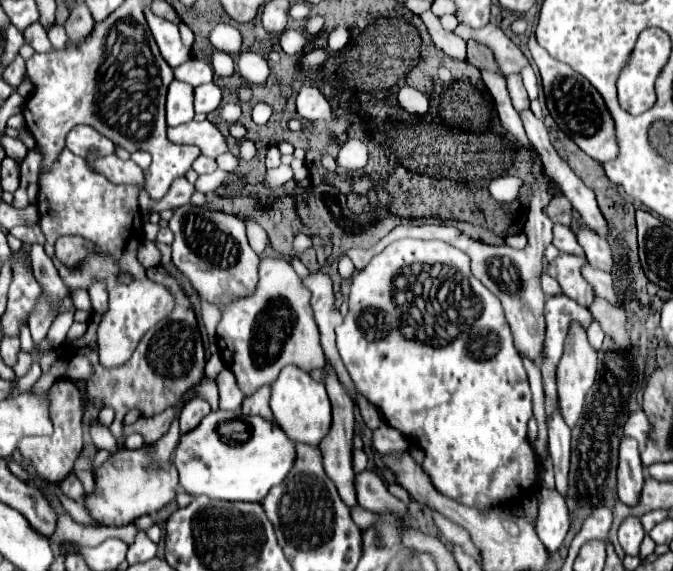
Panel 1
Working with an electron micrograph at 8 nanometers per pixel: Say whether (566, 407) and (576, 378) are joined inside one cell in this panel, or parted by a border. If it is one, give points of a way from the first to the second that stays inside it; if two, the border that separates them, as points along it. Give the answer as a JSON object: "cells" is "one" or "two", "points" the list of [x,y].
{"cells":"one","points":[[574,393]]}

